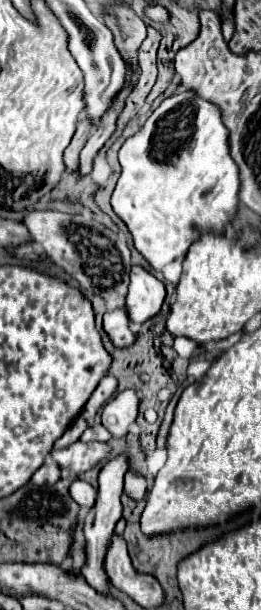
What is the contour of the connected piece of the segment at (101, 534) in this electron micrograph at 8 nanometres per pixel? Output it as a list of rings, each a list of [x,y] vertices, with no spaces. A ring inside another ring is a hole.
[[[126,453],[110,459],[98,473],[98,497],[94,507],[88,511],[86,519],[84,519],[84,535],[86,535],[86,567],[82,569],[82,575],[86,579],[86,583],[90,583],[90,587],[94,587],[96,591],[108,593],[108,579],[106,579],[106,571],[102,567],[102,555],[106,555],[106,539],[110,539],[110,535],[114,533],[114,527],[118,523],[118,519],[122,517],[122,487],[124,487],[124,475],[128,471],[128,457]]]

